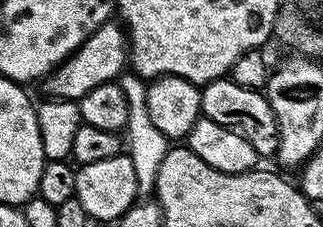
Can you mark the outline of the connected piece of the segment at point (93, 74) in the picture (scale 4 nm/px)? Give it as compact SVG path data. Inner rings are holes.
M109 20L91 34L57 70L52 70L43 78L45 95L79 102L91 89L107 82L115 83L125 73L130 62L130 38L119 21Z

